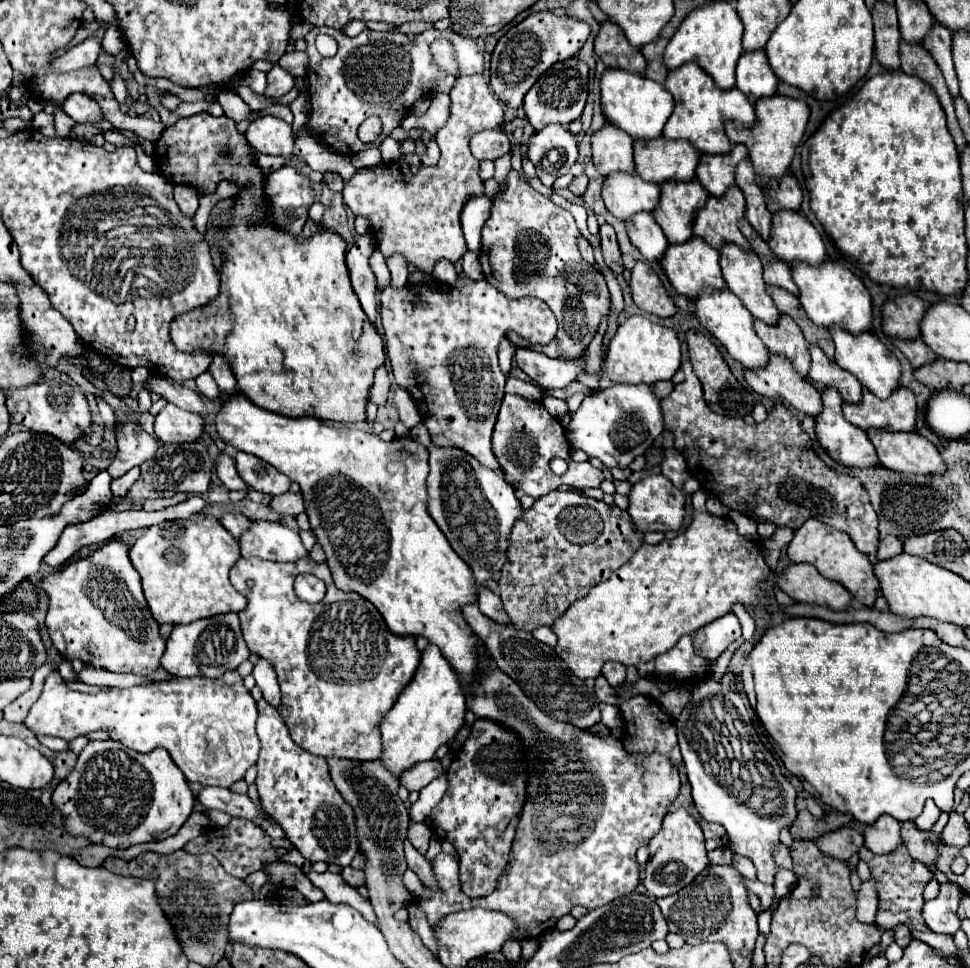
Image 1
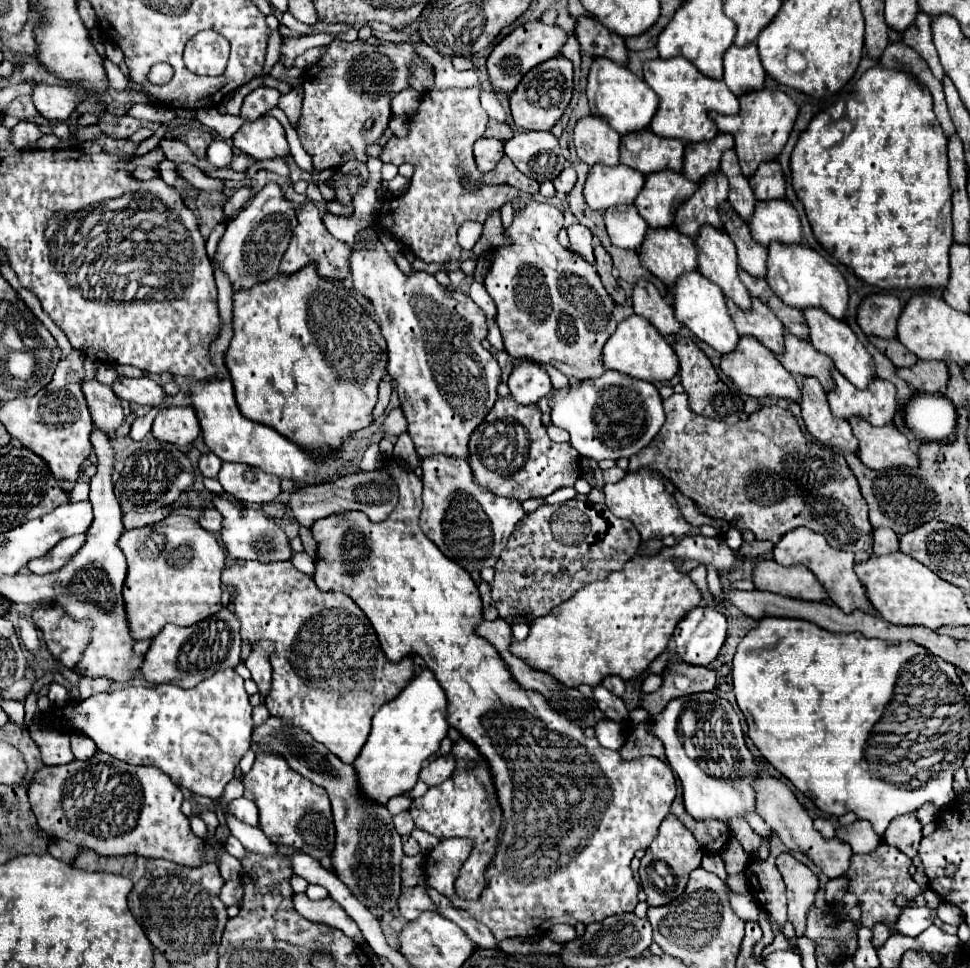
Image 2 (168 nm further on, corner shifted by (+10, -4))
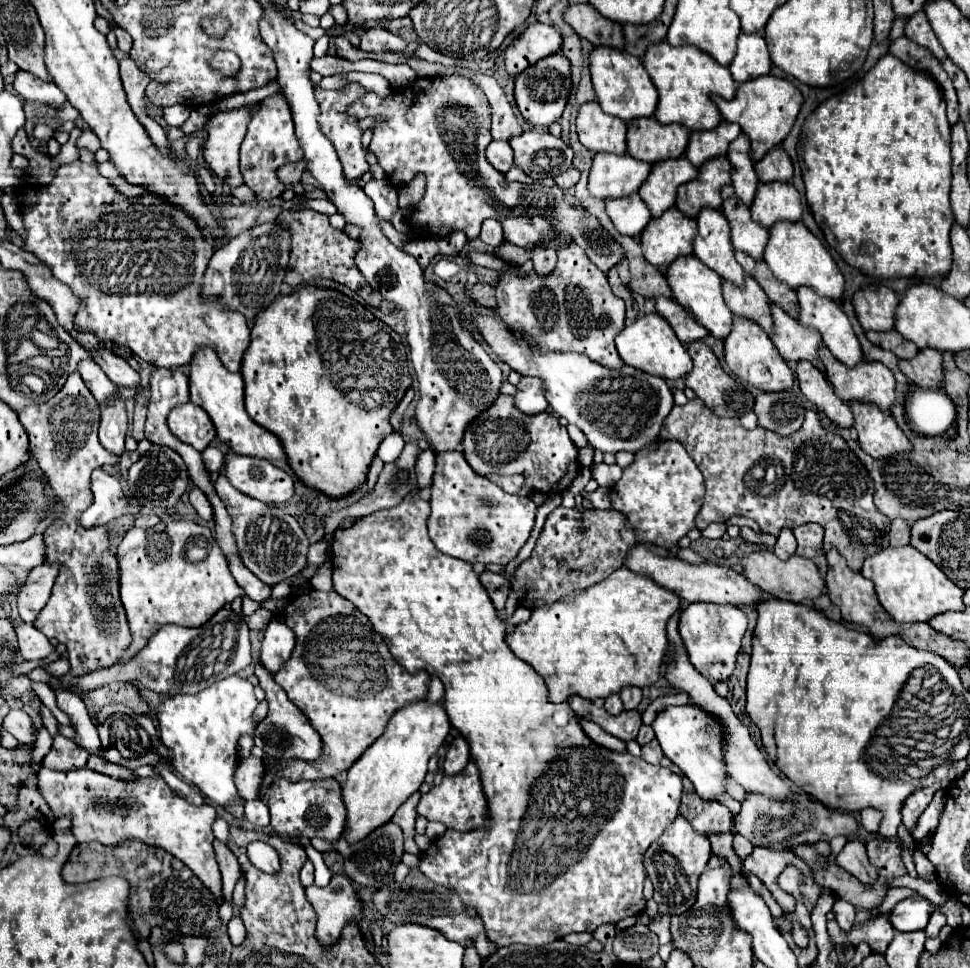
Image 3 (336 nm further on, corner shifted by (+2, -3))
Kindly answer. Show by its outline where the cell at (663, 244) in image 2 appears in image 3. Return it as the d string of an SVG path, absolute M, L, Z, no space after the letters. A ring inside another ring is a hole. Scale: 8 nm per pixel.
M676 206L662 216L652 218L640 236L644 256L652 266L666 270L678 256L692 254L692 240L696 236L696 220L686 218Z

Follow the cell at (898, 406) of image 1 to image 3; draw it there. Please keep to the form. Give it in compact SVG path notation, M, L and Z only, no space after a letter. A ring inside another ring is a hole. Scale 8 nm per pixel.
M822 346L822 350L818 350L820 354L820 360L826 368L826 378L830 380L830 384L834 386L834 392L840 400L844 402L852 402L852 400L862 400L862 402L872 402L876 404L880 410L890 410L890 406L894 404L896 400L896 394L894 394L894 386L896 386L896 380L894 380L894 374L882 364L882 362L866 362L862 360L858 366L854 368L848 368L846 364L838 362L830 350L826 346Z

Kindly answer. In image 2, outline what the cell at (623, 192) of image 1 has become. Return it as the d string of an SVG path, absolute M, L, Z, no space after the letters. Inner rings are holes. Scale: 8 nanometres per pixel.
M594 165L584 185L584 199L596 211L606 211L614 205L632 205L644 187L644 175L626 167Z

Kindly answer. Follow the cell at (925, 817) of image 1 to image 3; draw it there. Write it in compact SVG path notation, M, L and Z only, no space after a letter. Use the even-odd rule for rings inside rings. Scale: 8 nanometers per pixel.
M936 792L934 798L932 798L932 802L928 804L928 808L926 808L926 810L922 812L922 816L918 818L914 830L910 830L910 836L912 836L916 842L920 842L922 838L930 836L930 834L936 830L938 818L940 818L940 814L942 814L942 810L944 810L944 796L946 796L946 792Z

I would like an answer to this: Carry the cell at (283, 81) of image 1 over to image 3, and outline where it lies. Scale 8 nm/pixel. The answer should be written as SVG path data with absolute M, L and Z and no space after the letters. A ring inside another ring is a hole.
M244 106L238 110L218 112L208 122L208 136L202 148L202 156L212 174L228 186L244 184L238 166L238 152L246 136L248 120L250 108Z

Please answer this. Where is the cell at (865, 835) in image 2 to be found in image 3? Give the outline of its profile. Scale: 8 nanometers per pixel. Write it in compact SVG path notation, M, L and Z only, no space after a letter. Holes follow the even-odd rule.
M792 786L792 798L782 802L774 802L768 810L762 810L764 816L760 818L760 826L756 826L756 794L746 794L742 802L740 816L734 818L734 826L738 834L748 838L754 846L766 846L772 850L790 848L792 844L802 842L818 842L818 840L832 840L834 836L858 836L856 820L850 814L830 810L824 804L810 800L798 786Z

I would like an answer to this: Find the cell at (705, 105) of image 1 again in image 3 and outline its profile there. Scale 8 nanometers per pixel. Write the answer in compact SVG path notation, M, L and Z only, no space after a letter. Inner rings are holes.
M666 40L656 42L642 56L642 64L648 70L654 86L660 92L658 106L654 118L660 124L684 124L688 130L712 130L720 124L720 110L712 102L712 94L722 96L726 100L734 98L736 82L728 68L720 66L712 56L704 54L700 48L692 44L670 46Z

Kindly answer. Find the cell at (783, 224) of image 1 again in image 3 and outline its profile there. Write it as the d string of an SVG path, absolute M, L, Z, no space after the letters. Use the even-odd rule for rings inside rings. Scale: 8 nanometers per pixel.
M770 182L770 186L758 186L754 202L750 204L752 218L770 228L778 220L798 222L802 218L800 194L790 182Z

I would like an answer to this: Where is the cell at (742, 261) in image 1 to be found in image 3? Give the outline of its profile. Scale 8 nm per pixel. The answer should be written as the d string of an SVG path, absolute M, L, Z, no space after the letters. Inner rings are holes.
M702 210L696 218L698 234L694 236L694 256L698 256L708 268L720 274L720 278L744 286L744 270L734 258L730 242L730 226L720 210Z

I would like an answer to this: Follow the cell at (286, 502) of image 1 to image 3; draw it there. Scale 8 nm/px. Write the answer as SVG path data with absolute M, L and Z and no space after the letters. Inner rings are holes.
M408 442L402 450L402 454L398 456L398 460L390 462L390 464L384 464L384 470L380 472L378 476L378 482L376 482L376 488L372 494L366 494L358 504L352 504L350 508L344 508L336 514L330 514L324 518L324 526L326 526L326 534L332 534L336 530L336 526L348 518L348 516L354 516L354 518L360 518L360 516L368 516L368 514L374 514L376 510L382 510L382 508L392 508L392 506L398 506L406 494L410 494L414 488L416 488L416 472L414 472L414 466L416 466L416 460L418 460L418 454L420 454L420 448L416 442Z

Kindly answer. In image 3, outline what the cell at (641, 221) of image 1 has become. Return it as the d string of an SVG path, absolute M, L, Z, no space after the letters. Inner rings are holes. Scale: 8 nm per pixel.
M638 192L626 198L606 198L606 212L616 230L632 238L640 238L642 230L650 222L650 210Z

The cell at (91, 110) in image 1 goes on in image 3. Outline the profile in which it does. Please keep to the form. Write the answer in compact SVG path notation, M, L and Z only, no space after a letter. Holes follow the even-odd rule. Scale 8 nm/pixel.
M20 70L16 74L12 86L14 86L16 94L20 94L28 102L40 102L40 104L54 106L54 108L60 108L62 102L66 102L66 96L54 82L44 82L30 72Z

